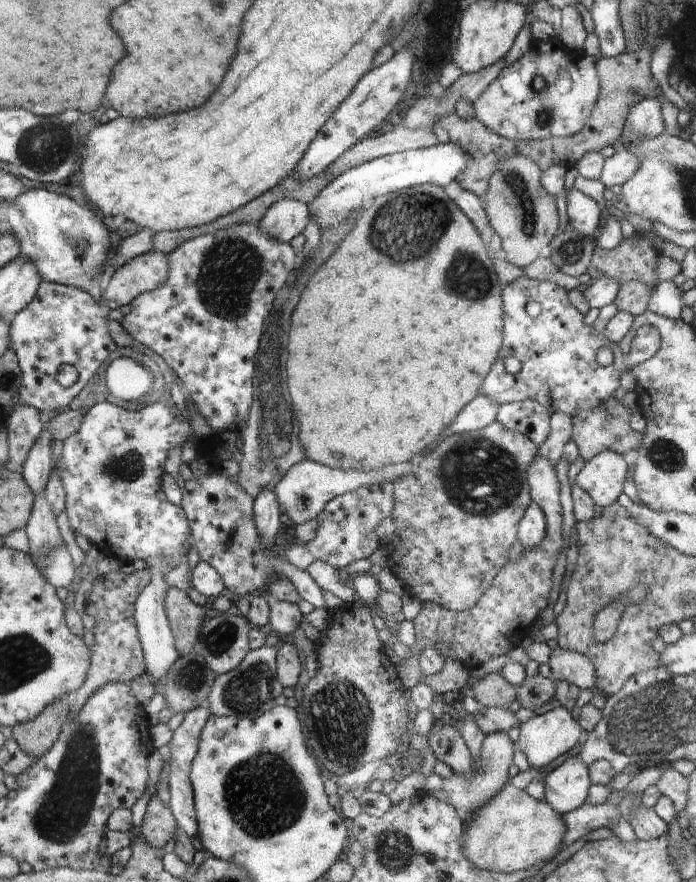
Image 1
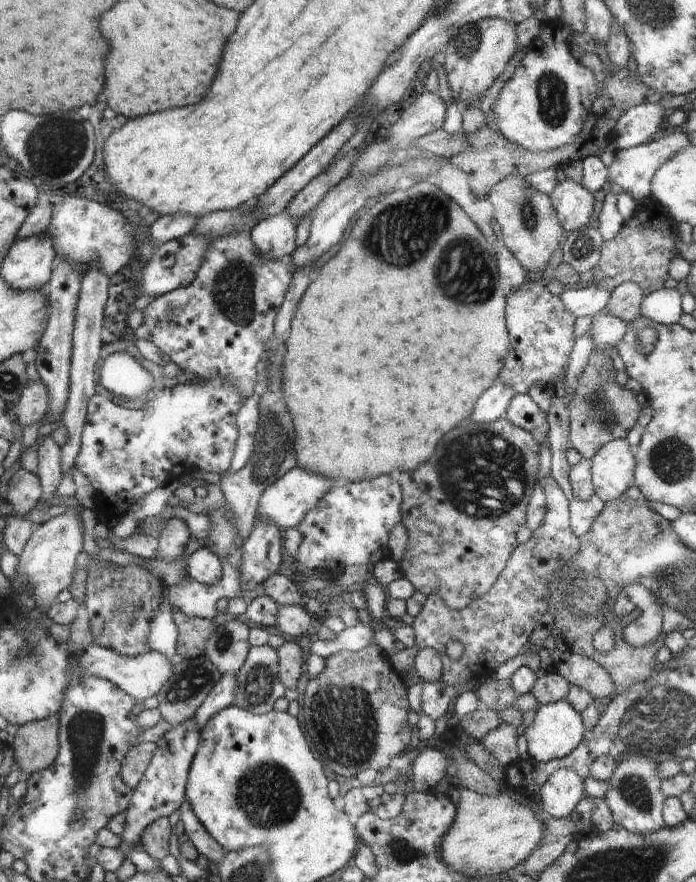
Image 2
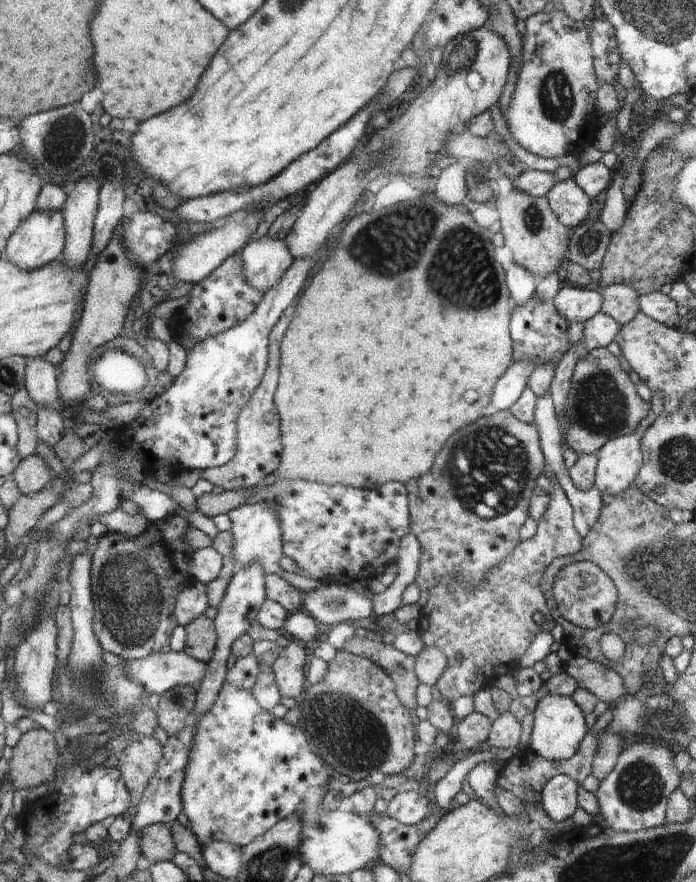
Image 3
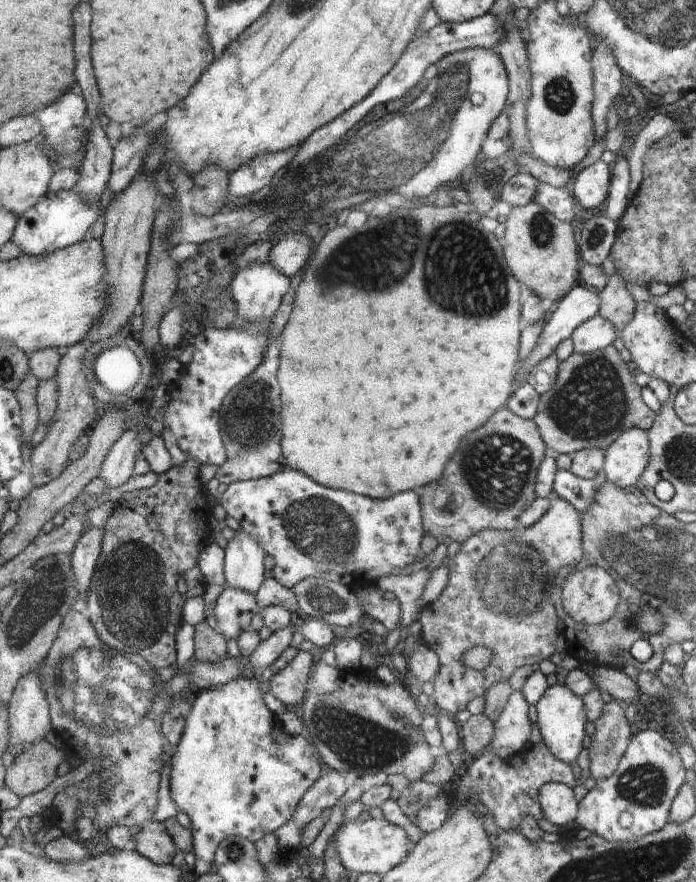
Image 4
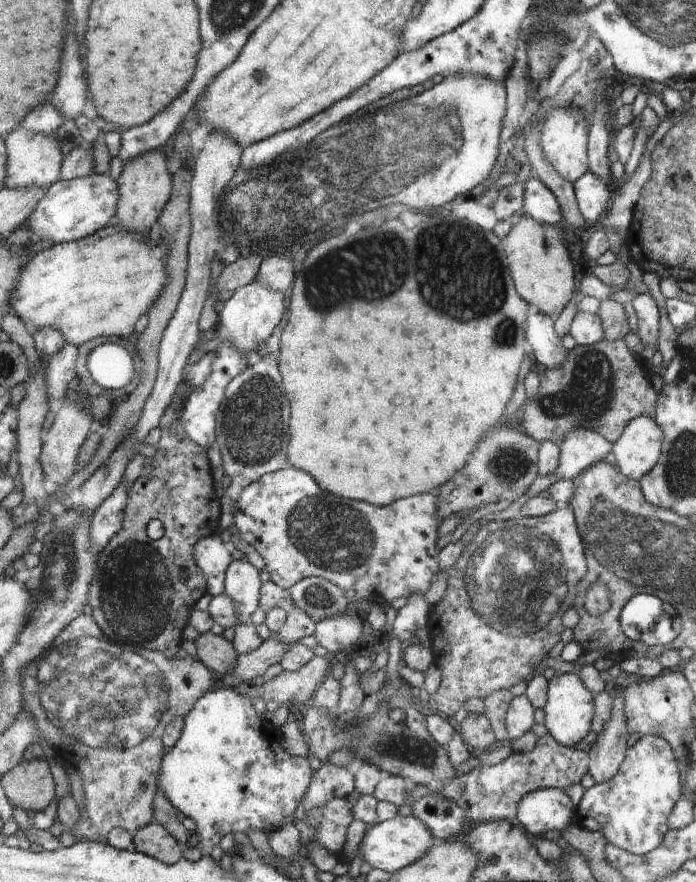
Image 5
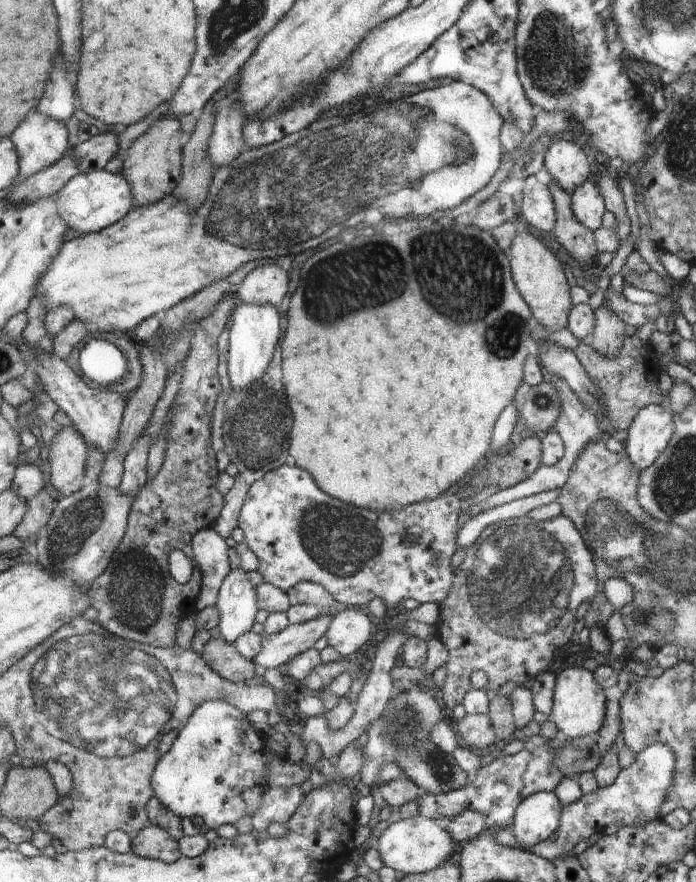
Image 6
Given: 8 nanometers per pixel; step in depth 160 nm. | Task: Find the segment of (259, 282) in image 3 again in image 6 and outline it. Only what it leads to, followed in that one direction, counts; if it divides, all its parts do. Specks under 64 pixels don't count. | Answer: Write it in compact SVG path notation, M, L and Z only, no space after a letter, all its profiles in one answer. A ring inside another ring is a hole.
M237 302L227 326L230 330L227 371L231 388L237 391L266 376L268 364L272 362L276 344L280 340L278 312L276 307L270 305Z

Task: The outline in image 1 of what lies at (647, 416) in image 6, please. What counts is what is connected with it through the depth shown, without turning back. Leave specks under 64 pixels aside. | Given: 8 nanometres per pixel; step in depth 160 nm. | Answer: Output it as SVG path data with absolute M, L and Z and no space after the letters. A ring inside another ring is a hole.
M603 450L594 459L585 462L575 483L589 494L595 504L606 509L622 495L624 480L626 462L622 455L613 450Z

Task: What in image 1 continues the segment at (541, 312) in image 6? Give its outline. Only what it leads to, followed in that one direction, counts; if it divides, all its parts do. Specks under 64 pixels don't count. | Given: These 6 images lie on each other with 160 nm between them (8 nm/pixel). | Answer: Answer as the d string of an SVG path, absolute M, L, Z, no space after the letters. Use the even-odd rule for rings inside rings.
M518 154L500 160L489 178L489 187L482 200L490 226L500 236L502 253L510 264L528 267L538 259L540 250L553 242L560 226L558 208L541 184L541 169L529 156Z

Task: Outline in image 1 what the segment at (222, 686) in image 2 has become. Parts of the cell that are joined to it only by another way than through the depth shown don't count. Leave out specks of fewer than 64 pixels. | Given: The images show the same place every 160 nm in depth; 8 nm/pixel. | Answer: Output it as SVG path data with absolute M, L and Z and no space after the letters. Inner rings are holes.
M209 704L189 710L184 715L184 720L174 731L169 745L171 752L170 773L168 777L168 788L170 790L170 808L173 809L174 816L177 817L178 828L184 831L190 838L199 837L199 826L195 813L193 801L193 786L189 777L191 762L196 756L198 745L201 739L205 722L212 715Z

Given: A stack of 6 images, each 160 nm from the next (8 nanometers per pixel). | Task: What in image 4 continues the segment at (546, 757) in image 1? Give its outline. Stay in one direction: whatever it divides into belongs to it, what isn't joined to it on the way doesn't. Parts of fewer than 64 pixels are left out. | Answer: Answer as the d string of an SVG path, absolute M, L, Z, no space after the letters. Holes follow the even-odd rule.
M564 684L550 686L540 701L535 705L538 710L538 727L542 736L542 744L554 757L575 764L577 757L581 755L582 738L584 738L584 726L586 726L586 714L584 712L585 704L578 698L577 694Z

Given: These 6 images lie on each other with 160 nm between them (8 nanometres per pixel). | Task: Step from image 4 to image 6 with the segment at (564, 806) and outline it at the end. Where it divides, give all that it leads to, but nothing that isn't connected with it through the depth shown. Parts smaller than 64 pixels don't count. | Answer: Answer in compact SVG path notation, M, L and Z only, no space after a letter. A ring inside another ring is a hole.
M538 791L522 800L520 806L517 807L516 818L510 826L511 834L517 842L517 846L514 847L528 851L530 847L544 843L548 836L560 826L563 810L563 804L553 792Z

